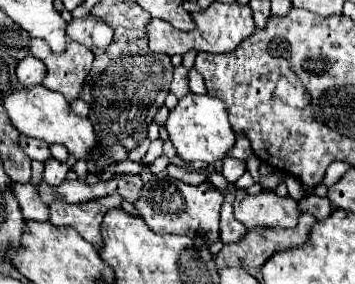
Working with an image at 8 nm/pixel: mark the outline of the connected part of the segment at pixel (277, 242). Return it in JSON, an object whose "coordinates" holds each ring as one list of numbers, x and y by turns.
{"coordinates":[[301,214,299,224,293,230,249,230,241,242,223,246,217,256,217,266,259,268,275,252,303,246,315,222,317,218,313,214]]}

